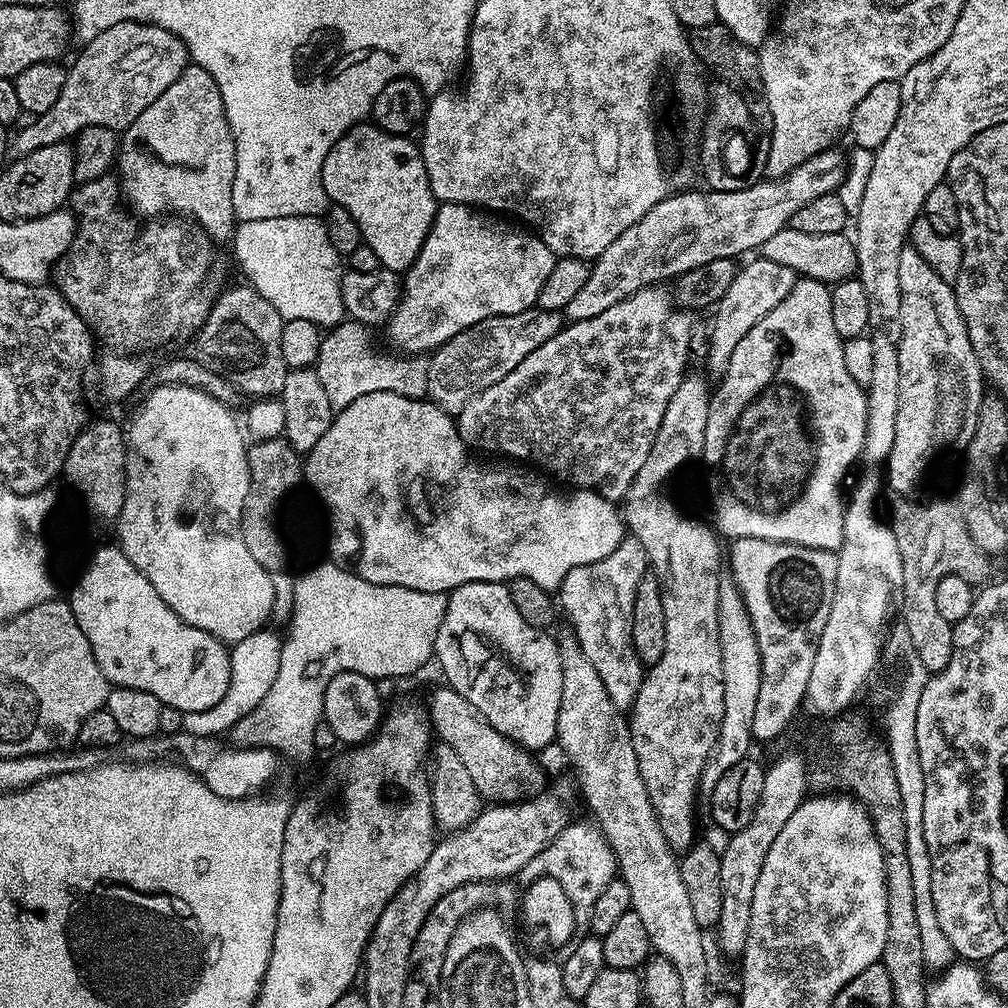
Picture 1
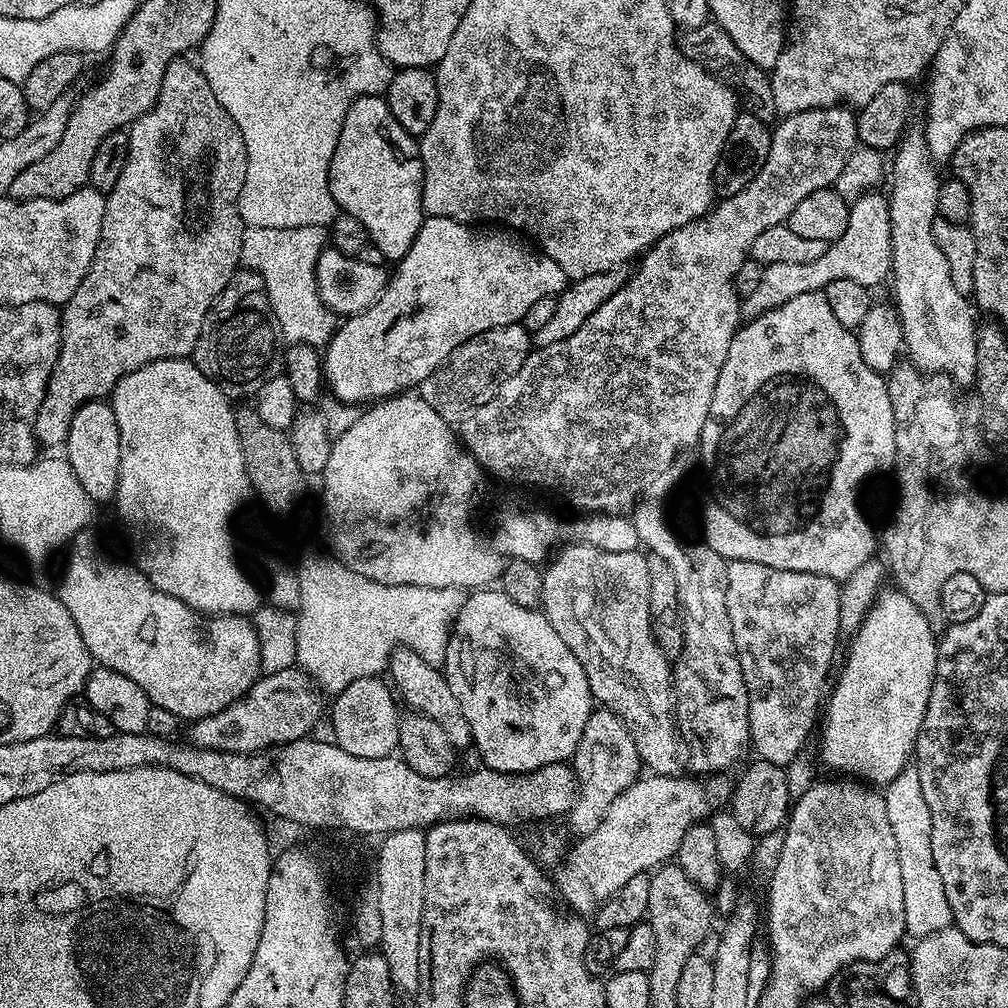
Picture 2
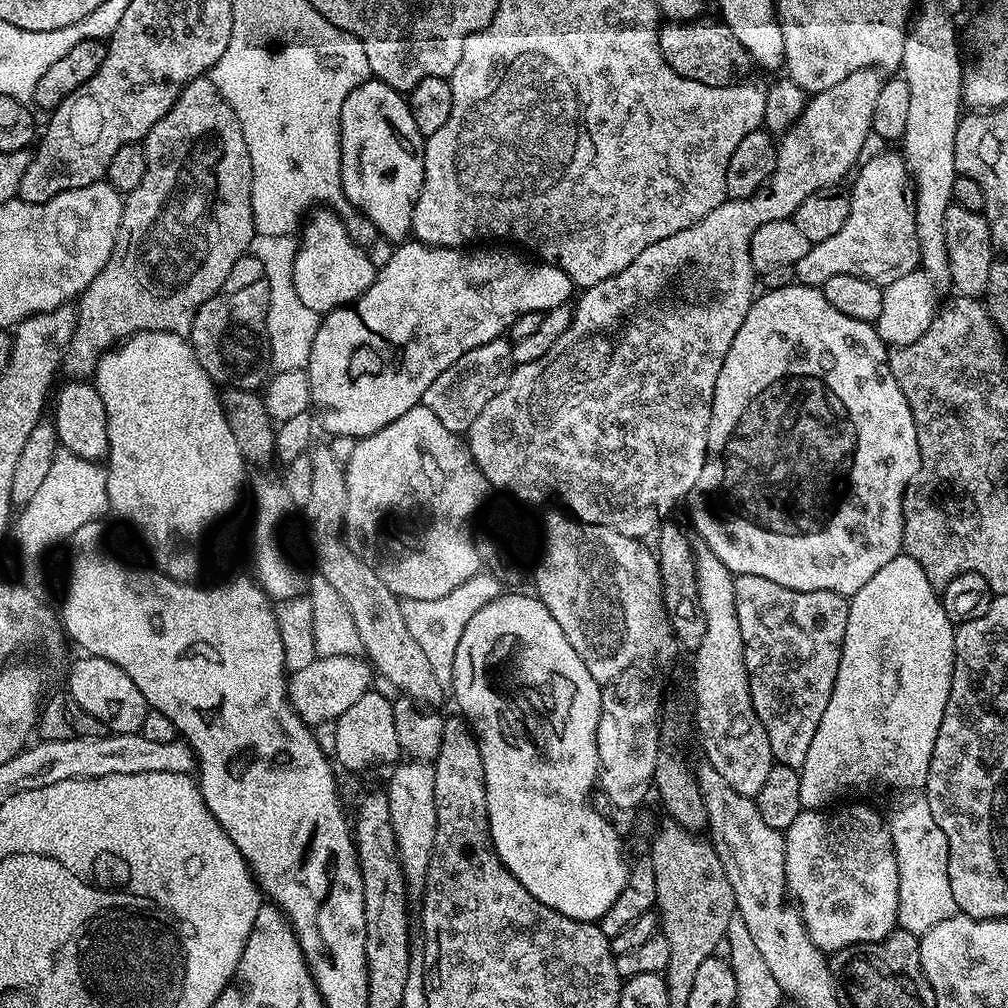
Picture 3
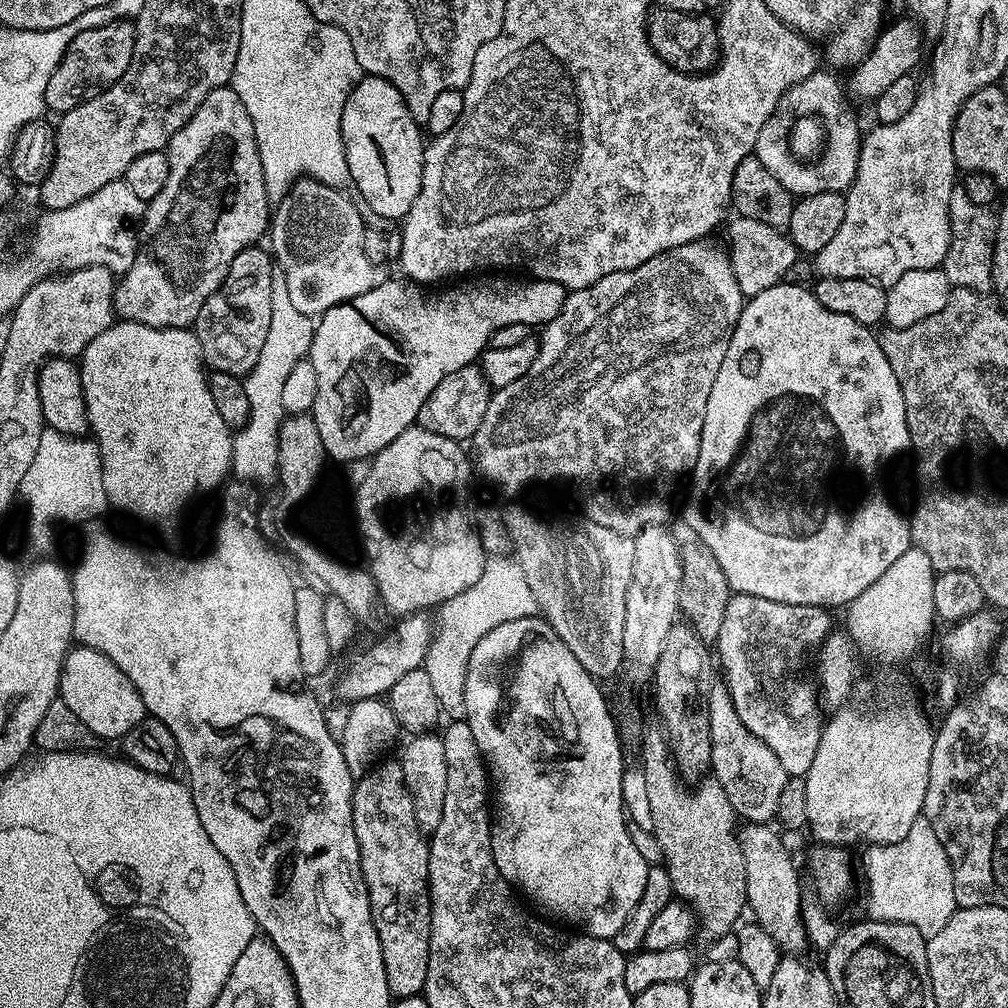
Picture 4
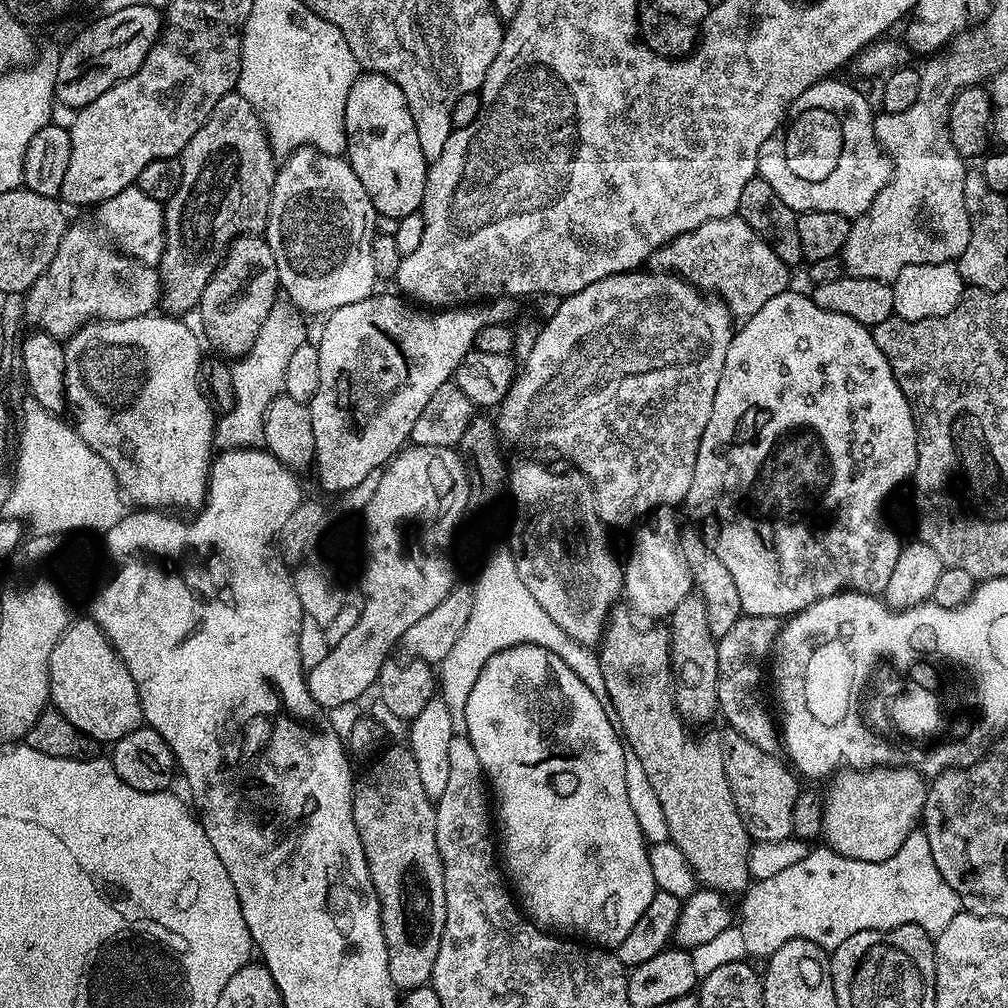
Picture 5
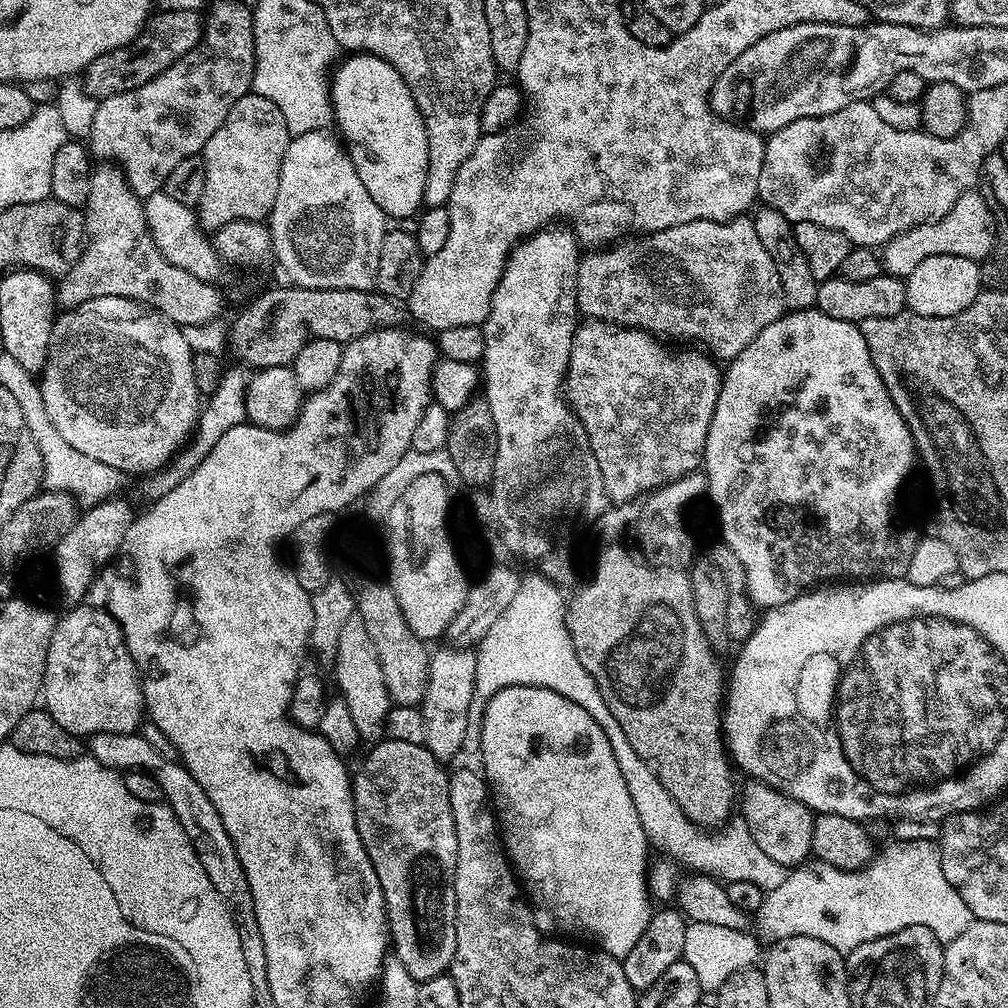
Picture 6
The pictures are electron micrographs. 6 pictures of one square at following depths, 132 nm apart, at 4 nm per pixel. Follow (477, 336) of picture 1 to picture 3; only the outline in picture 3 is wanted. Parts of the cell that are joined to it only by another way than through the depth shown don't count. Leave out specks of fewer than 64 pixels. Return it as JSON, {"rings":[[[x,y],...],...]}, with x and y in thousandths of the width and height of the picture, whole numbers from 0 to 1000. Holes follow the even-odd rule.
{"rings":[[[503,336],[487,337],[478,343],[470,343],[470,347],[462,347],[454,359],[450,359],[423,386],[419,398],[420,404],[431,407],[435,419],[442,423],[442,427],[453,431],[463,430],[464,424],[474,415],[474,411],[495,389],[504,382],[504,374],[510,368],[508,344]]]}

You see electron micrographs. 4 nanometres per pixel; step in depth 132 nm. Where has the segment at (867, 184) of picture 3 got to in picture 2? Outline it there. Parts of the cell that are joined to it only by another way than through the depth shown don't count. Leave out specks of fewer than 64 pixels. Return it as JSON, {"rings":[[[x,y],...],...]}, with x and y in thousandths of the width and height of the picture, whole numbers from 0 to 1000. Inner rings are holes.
{"rings":[[[872,189],[861,190],[856,197],[841,207],[841,227],[833,238],[820,243],[815,257],[808,260],[780,260],[764,262],[757,267],[754,279],[746,286],[742,295],[737,295],[736,310],[739,314],[749,315],[765,306],[792,296],[792,292],[813,290],[828,278],[846,278],[852,282],[868,284],[873,273],[883,264],[885,228],[881,218],[881,198],[872,194]]]}

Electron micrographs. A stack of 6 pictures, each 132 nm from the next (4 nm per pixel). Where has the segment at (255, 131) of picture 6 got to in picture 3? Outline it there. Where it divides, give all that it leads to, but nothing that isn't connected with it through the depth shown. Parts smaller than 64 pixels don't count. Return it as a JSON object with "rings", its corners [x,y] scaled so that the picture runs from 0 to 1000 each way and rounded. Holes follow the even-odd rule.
{"rings":[[[205,74],[195,75],[191,79],[186,80],[180,86],[173,105],[169,105],[169,109],[159,120],[148,129],[146,135],[141,140],[143,148],[143,156],[145,157],[144,172],[141,179],[137,182],[135,188],[126,191],[122,195],[123,214],[119,217],[119,225],[121,227],[121,245],[127,249],[125,256],[116,253],[114,256],[108,257],[103,266],[96,271],[97,284],[95,288],[105,290],[105,294],[113,294],[115,292],[115,313],[111,310],[105,312],[105,327],[103,331],[97,331],[91,343],[91,337],[70,337],[65,342],[65,352],[62,357],[62,365],[68,369],[71,375],[87,375],[95,369],[97,365],[96,358],[91,358],[96,351],[103,351],[112,343],[118,342],[120,339],[127,337],[128,334],[134,333],[136,329],[167,329],[173,333],[186,334],[190,328],[190,320],[196,312],[196,308],[208,295],[213,294],[226,282],[226,273],[228,268],[232,268],[232,260],[236,260],[236,256],[240,256],[250,245],[250,237],[254,235],[255,228],[250,219],[250,161],[248,153],[244,147],[244,137],[240,131],[240,125],[236,121],[236,117],[232,113],[232,109],[220,97],[220,93],[216,93],[216,89],[211,85],[209,78]]]}

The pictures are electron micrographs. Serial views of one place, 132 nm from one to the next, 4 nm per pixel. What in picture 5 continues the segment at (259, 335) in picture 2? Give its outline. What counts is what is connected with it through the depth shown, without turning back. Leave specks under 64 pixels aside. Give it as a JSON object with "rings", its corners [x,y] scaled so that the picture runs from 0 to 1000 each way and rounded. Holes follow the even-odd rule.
{"rings":[[[258,232],[234,235],[208,280],[204,280],[204,288],[200,288],[196,311],[202,324],[201,336],[205,340],[207,337],[219,354],[245,353],[256,327],[260,327],[260,319],[264,319],[264,312],[274,302],[277,286],[276,266],[265,237]]]}

